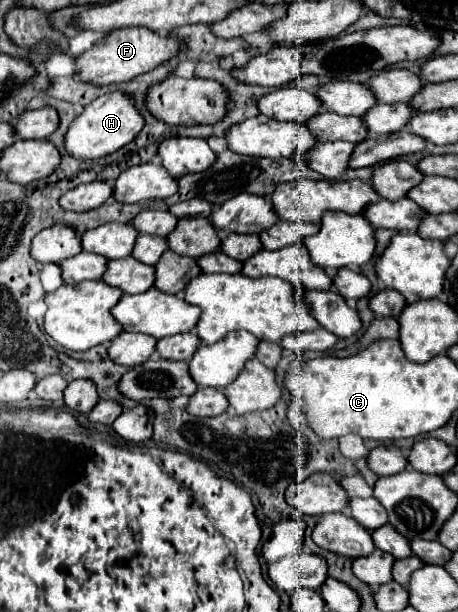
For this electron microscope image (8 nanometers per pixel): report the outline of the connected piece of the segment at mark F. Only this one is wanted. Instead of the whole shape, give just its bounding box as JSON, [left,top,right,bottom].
[75,28,179,86]

